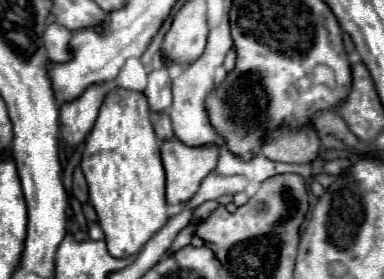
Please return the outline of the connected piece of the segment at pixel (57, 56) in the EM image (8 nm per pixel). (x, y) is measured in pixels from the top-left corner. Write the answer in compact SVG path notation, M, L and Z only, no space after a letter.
M52 23L46 27L44 31L44 45L48 49L48 59L50 63L68 63L74 57L74 51L70 47L70 39L72 39L72 31L68 31L66 27Z

